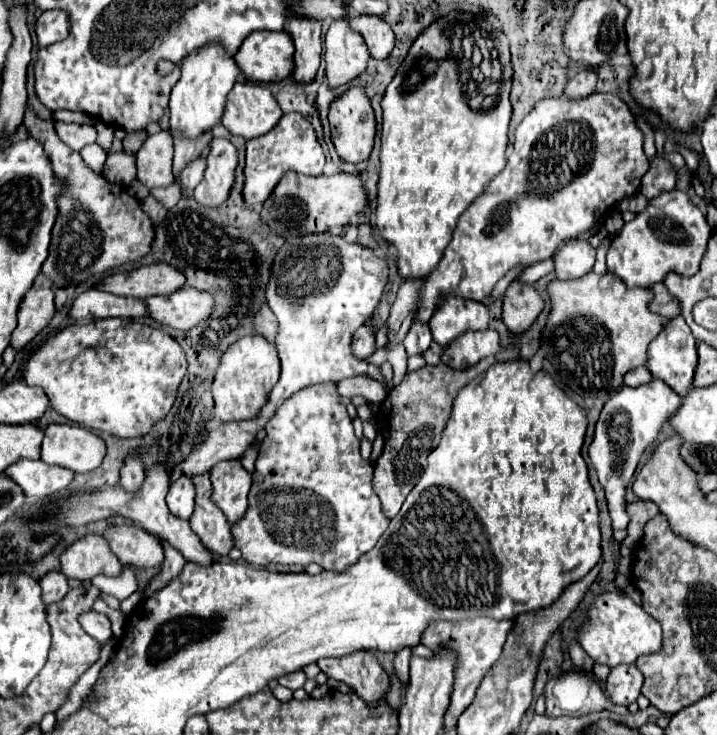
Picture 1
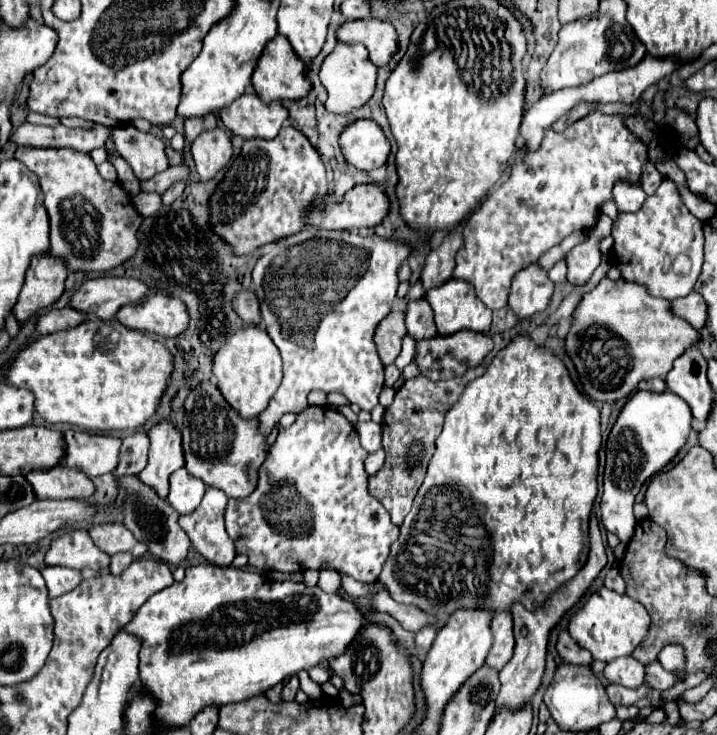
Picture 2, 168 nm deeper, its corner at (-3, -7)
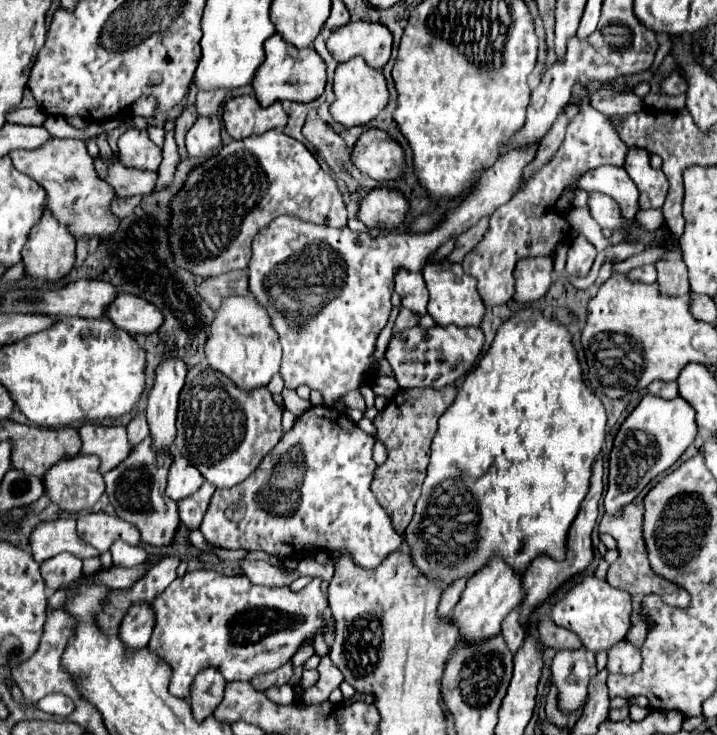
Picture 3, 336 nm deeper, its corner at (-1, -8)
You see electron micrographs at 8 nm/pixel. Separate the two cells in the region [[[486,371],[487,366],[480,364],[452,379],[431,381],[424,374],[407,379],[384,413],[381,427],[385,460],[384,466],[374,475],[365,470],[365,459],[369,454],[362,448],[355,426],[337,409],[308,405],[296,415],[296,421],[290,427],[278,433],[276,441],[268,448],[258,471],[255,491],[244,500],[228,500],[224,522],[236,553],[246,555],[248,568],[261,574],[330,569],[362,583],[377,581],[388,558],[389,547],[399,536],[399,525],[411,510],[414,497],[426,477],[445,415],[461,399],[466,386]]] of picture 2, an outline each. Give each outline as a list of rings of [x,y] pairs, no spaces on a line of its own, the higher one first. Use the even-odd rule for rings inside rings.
[[[480,364],[452,379],[431,381],[424,374],[407,379],[386,408],[384,422],[381,423],[384,466],[374,475],[369,475],[368,489],[384,505],[394,525],[401,525],[412,508],[414,497],[426,477],[430,459],[436,452],[436,439],[442,431],[445,415],[461,399],[466,386],[486,371],[487,366]]]
[[[308,405],[307,409],[296,415],[295,420],[290,427],[278,433],[276,441],[268,448],[266,458],[264,458],[264,462],[260,465],[258,471],[255,491],[244,500],[228,500],[224,522],[226,524],[226,532],[232,538],[232,542],[234,542],[236,553],[246,555],[248,557],[248,568],[255,569],[257,572],[261,572],[261,574],[268,574],[271,571],[291,574],[299,570],[303,572],[309,569],[320,572],[323,569],[330,569],[338,572],[339,575],[350,575],[350,577],[354,577],[356,581],[362,581],[362,583],[374,583],[379,579],[381,567],[384,566],[384,562],[388,558],[389,547],[399,536],[399,526],[392,523],[390,514],[388,514],[384,505],[368,489],[369,473],[365,470],[365,459],[368,458],[369,454],[362,448],[355,426],[339,413],[337,409],[331,409],[329,406]]]

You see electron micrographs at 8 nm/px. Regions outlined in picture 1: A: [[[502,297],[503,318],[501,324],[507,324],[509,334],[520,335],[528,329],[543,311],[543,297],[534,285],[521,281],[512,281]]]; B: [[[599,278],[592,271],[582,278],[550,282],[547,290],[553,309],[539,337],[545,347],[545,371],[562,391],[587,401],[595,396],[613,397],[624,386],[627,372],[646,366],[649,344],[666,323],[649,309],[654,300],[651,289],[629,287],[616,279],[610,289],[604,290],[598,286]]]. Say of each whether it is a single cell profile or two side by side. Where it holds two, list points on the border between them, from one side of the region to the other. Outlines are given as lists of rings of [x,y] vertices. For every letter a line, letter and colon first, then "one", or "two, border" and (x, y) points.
A: one
B: one

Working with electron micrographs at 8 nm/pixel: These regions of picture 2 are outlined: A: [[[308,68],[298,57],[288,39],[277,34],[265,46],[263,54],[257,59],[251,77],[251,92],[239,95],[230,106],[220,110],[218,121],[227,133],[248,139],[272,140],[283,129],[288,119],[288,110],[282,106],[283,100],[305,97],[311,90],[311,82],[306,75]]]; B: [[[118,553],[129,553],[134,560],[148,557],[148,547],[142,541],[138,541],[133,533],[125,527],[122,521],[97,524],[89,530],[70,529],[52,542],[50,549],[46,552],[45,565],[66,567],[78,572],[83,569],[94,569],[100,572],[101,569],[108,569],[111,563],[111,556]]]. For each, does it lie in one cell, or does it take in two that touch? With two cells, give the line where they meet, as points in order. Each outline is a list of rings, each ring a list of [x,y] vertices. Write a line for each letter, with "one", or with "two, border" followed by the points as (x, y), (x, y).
A: two, border (252, 91), (265, 102), (272, 100), (280, 101)
B: two, border (88, 530), (87, 533), (91, 540), (110, 556)

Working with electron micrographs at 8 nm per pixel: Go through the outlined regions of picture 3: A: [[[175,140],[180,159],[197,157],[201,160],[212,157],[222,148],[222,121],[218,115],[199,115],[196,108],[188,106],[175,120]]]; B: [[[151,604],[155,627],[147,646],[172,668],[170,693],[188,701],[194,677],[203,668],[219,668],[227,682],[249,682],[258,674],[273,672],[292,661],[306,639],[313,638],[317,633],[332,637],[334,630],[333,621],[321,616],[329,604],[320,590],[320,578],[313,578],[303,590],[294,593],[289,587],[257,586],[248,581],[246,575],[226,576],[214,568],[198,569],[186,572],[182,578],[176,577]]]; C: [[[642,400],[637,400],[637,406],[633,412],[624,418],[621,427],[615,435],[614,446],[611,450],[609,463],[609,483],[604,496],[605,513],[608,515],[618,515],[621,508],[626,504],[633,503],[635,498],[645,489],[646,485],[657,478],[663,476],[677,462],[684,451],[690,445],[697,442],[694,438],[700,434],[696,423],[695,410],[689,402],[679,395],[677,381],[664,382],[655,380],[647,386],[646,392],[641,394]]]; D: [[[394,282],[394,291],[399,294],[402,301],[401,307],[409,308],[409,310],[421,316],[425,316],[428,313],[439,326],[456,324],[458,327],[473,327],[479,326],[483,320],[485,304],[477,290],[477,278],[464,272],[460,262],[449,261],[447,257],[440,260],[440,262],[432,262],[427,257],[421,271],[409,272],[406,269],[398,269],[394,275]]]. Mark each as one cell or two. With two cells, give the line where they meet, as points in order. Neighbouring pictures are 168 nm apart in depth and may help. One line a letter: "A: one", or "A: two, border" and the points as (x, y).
A: two, border (199, 115), (184, 134), (184, 146), (187, 154)
B: one
C: two, border (646, 392), (665, 398), (679, 395)
D: two, border (421, 271), (428, 291), (428, 298), (426, 300), (427, 312)

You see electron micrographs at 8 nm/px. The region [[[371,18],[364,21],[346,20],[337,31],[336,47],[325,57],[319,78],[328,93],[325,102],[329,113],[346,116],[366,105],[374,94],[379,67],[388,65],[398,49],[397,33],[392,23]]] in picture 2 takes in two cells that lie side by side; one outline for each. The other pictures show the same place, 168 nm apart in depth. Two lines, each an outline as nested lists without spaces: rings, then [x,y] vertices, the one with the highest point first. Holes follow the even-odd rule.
[[[374,16],[364,21],[346,20],[337,31],[338,42],[364,44],[376,68],[388,65],[398,49],[397,33],[392,23],[380,20]]]
[[[336,43],[336,47],[325,57],[319,70],[322,86],[328,92],[328,100],[325,102],[327,111],[346,116],[366,105],[374,94],[377,72],[378,68],[370,61],[368,49],[364,44]]]

